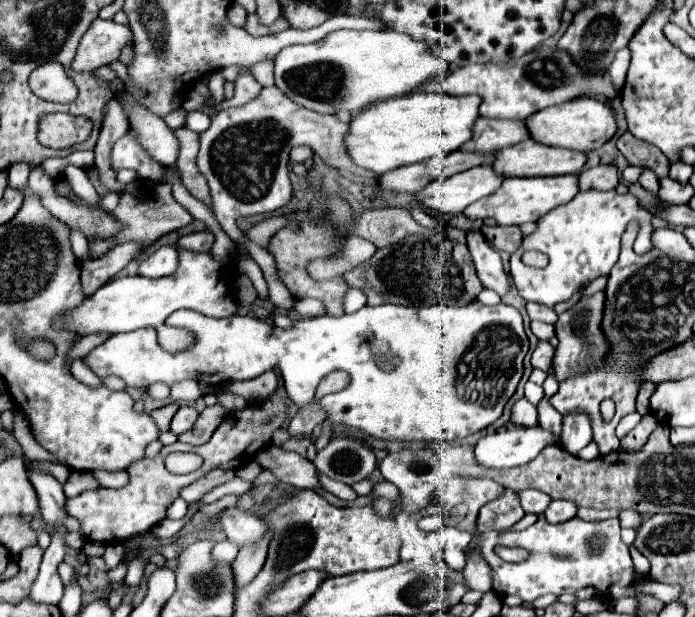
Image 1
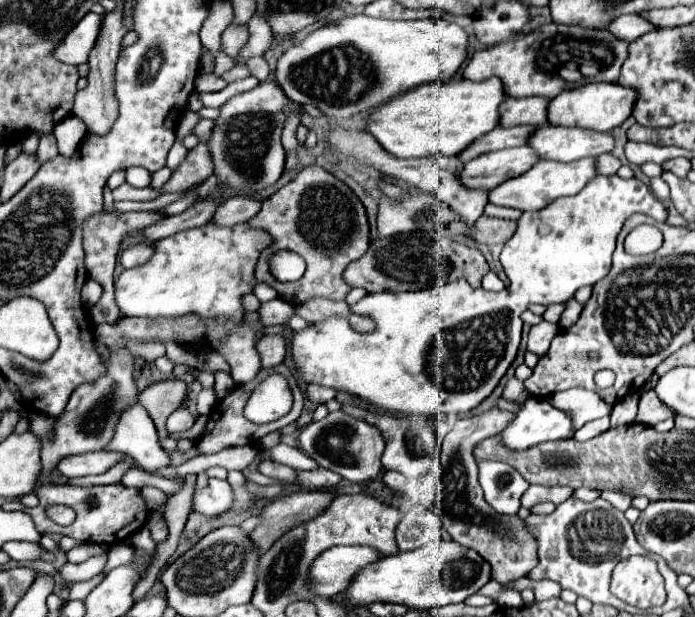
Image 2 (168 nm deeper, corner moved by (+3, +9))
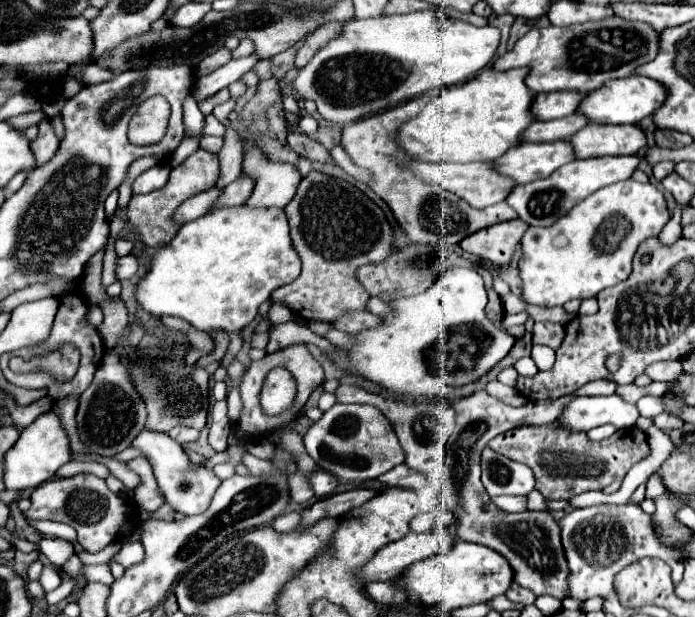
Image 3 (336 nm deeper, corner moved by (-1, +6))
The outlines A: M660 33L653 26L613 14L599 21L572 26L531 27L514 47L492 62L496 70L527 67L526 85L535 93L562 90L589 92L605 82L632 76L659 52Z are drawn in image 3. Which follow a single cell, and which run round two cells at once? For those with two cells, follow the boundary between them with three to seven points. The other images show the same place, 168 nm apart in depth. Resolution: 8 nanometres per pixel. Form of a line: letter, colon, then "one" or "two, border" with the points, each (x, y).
A: one

